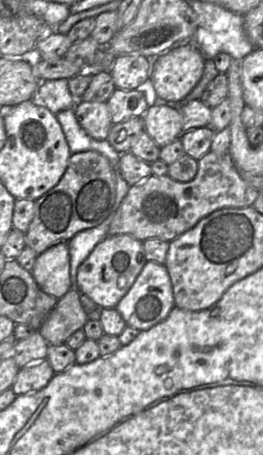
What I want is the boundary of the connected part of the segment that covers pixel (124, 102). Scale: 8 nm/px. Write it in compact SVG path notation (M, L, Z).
M140 86L135 90L115 89L107 101L113 124L132 117L143 117L149 107L143 87Z

